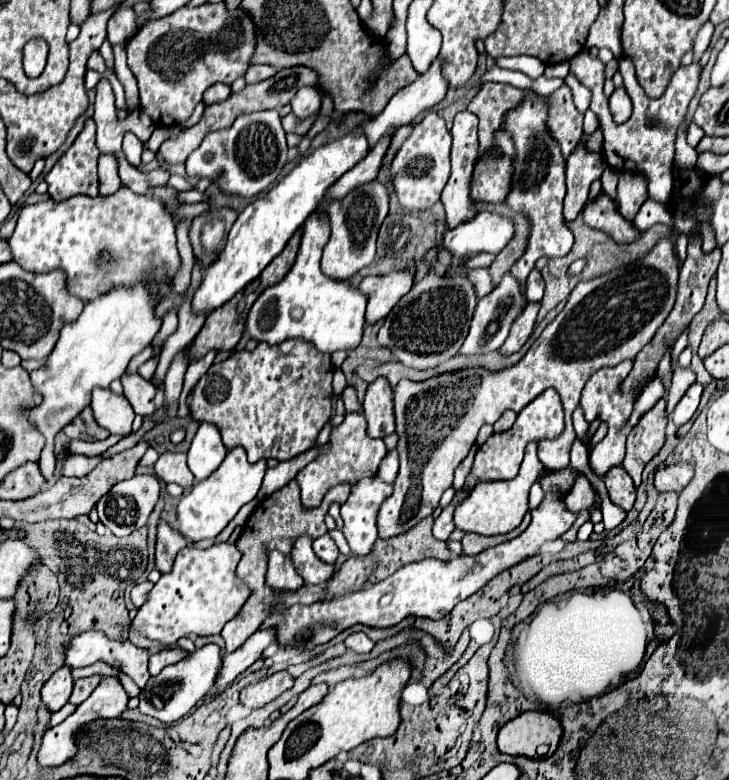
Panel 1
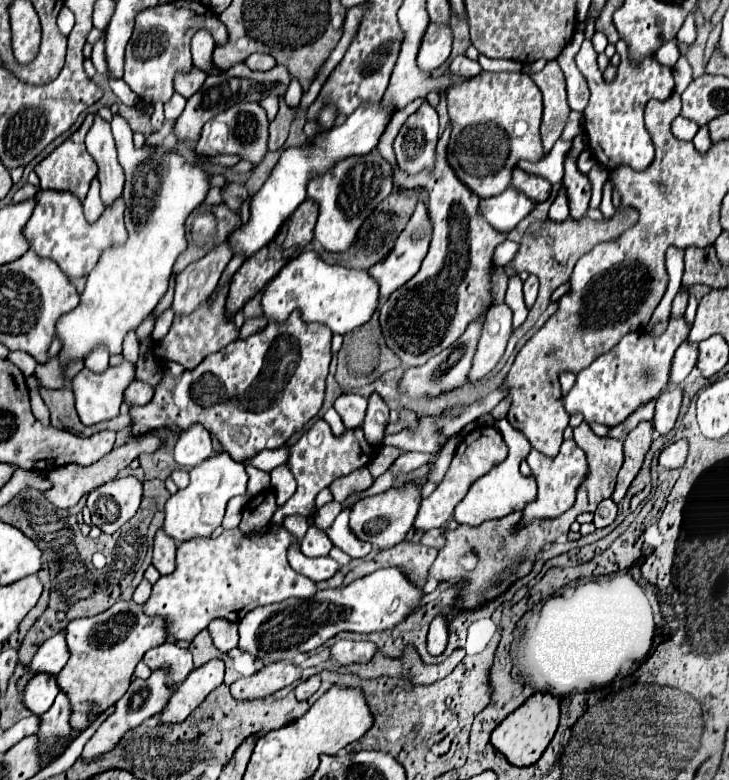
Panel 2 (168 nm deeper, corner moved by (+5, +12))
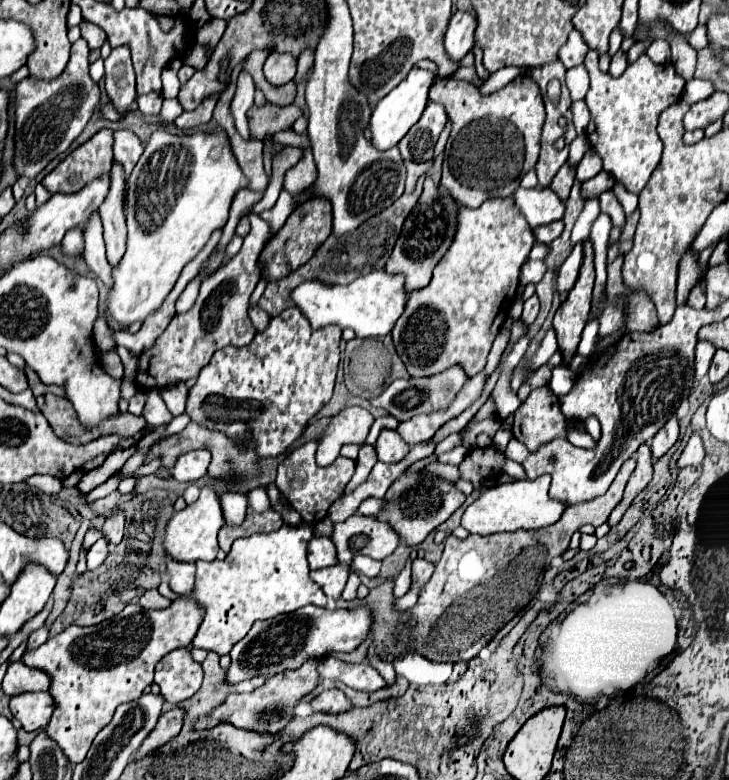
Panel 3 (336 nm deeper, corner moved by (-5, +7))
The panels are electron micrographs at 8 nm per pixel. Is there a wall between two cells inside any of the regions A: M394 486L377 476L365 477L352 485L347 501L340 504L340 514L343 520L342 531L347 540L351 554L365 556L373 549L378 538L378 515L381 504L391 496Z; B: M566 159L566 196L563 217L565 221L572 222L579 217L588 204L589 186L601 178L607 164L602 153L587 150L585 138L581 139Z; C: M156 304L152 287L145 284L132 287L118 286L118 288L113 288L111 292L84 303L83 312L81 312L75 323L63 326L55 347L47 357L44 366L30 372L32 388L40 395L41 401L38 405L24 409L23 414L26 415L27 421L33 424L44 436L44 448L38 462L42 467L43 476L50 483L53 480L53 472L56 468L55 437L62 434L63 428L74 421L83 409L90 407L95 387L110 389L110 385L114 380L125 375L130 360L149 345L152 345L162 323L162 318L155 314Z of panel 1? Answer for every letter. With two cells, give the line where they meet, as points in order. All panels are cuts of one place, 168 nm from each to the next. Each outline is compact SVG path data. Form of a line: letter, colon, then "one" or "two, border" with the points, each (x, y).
A: one
B: one
C: one

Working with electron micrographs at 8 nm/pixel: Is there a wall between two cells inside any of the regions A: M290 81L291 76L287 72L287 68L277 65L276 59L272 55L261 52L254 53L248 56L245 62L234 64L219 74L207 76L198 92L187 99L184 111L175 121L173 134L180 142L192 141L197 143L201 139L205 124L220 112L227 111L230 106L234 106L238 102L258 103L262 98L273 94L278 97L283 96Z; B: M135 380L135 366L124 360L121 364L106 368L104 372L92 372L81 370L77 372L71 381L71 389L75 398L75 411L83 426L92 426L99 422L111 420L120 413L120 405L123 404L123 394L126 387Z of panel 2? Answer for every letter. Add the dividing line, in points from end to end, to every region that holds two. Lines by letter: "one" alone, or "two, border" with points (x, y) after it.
A: two, border (244, 63), (251, 69), (260, 71), (266, 71), (277, 65)
B: one

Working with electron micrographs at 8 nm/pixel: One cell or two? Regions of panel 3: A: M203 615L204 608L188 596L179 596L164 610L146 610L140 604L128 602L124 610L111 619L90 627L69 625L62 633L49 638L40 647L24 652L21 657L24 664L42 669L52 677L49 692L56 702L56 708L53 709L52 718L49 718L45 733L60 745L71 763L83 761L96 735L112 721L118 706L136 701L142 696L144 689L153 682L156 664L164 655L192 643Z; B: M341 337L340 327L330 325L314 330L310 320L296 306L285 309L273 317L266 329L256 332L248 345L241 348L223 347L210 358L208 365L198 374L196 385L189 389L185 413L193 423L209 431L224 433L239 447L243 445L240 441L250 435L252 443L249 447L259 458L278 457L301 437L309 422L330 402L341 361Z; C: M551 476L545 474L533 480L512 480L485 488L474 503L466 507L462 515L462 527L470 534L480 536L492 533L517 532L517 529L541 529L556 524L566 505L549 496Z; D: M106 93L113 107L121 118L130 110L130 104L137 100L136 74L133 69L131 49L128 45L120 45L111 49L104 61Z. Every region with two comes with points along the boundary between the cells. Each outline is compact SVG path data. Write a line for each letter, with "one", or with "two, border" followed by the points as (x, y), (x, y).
A: one
B: one
C: one
D: one

